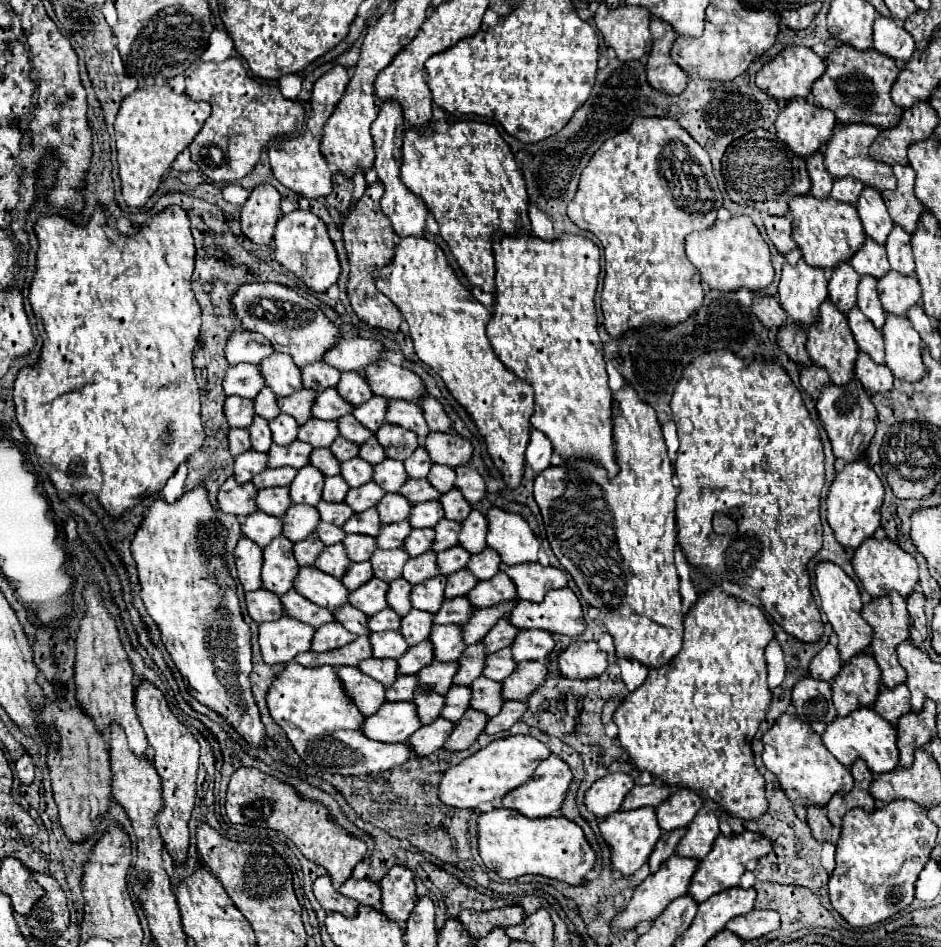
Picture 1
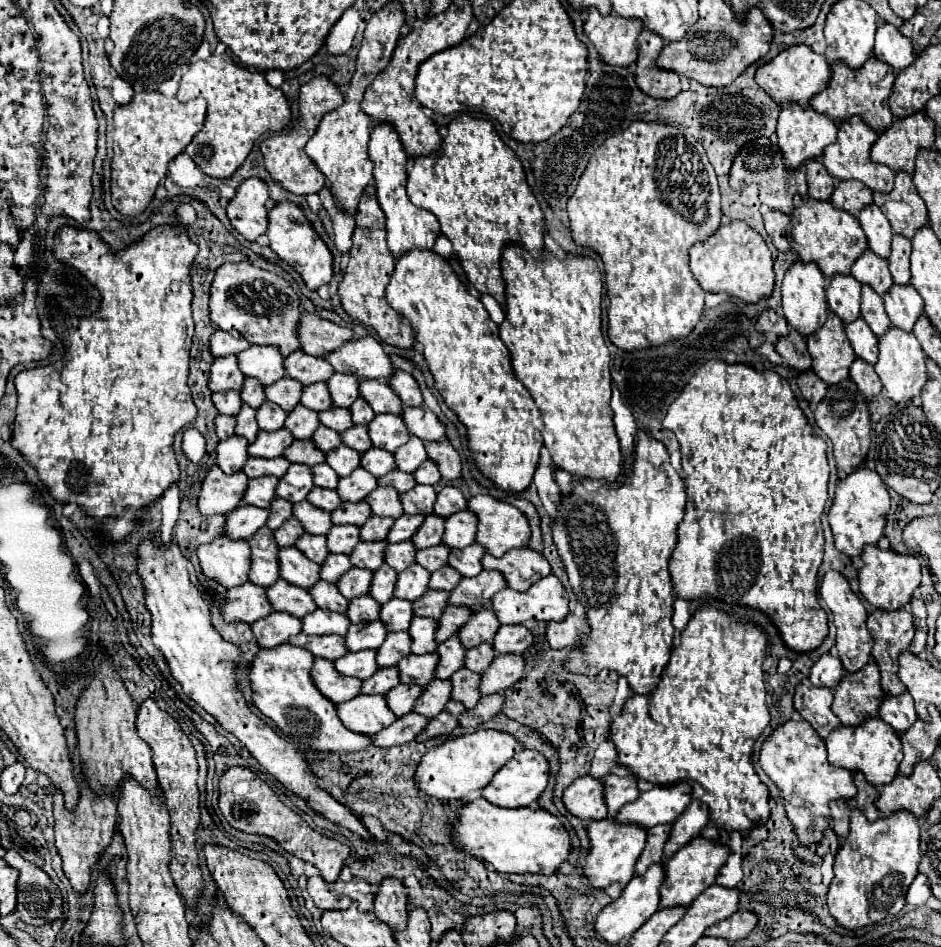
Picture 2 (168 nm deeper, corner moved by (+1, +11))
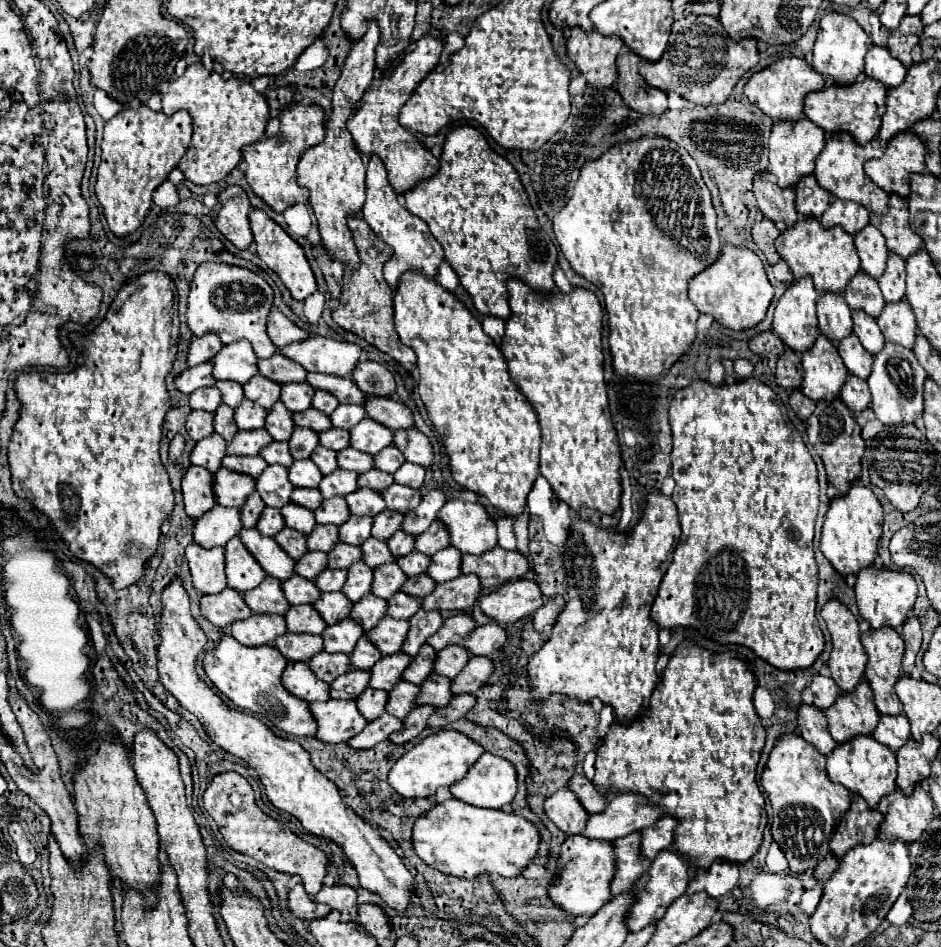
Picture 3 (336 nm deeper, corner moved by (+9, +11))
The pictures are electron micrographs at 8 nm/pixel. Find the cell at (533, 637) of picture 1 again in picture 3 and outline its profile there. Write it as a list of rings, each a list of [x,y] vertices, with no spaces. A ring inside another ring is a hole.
[[[490,622],[486,626],[478,626],[466,640],[462,646],[466,646],[466,650],[470,650],[470,654],[474,656],[490,656],[496,650],[500,650],[508,640],[508,632],[498,626],[496,622]]]

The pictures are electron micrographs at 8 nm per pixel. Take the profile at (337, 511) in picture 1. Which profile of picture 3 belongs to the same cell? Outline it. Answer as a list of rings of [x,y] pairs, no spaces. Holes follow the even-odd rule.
[[[296,488],[292,494],[292,502],[314,512],[322,504],[322,494],[318,488]]]

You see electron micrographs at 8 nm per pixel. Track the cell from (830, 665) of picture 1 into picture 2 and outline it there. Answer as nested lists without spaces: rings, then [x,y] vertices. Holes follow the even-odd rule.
[[[824,654],[814,666],[812,666],[812,672],[810,672],[810,682],[818,688],[830,688],[834,690],[840,680],[844,676],[844,668],[840,664],[838,658],[834,658],[832,654]]]

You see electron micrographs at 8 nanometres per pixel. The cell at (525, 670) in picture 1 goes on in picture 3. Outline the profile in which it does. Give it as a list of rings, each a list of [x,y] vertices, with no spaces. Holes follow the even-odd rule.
[[[472,656],[466,668],[462,670],[462,674],[458,674],[452,680],[452,692],[454,694],[464,694],[464,692],[474,694],[482,686],[488,684],[488,678],[492,676],[492,672],[494,672],[494,662],[490,658]]]

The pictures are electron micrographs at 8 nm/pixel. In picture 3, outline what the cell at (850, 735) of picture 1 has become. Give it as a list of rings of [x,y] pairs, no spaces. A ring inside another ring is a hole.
[[[860,734],[858,738],[838,744],[826,756],[826,772],[832,782],[858,792],[868,802],[868,806],[876,806],[882,796],[890,794],[896,788],[896,756],[888,746],[880,744],[870,734]]]

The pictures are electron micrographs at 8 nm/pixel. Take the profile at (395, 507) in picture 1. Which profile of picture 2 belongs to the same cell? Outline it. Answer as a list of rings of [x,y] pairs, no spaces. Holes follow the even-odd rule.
[[[378,486],[364,500],[370,504],[370,510],[376,516],[398,518],[400,514],[404,514],[402,504],[400,504],[400,494],[396,490],[392,490],[392,488],[380,488]]]

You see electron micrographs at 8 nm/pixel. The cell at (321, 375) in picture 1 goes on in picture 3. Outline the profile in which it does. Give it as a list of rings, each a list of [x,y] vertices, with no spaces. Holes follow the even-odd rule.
[[[274,352],[272,358],[268,360],[260,360],[258,362],[258,370],[262,376],[286,384],[286,382],[306,382],[308,372],[302,370],[302,366],[298,362],[292,362],[290,358],[286,358],[280,352]]]

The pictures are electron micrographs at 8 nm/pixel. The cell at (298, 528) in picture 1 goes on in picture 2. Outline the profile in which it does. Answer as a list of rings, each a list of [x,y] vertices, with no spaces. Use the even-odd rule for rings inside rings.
[[[274,498],[274,502],[270,502],[270,518],[266,522],[266,526],[270,530],[276,530],[278,526],[282,526],[288,518],[292,516],[292,504],[286,502],[284,498]]]

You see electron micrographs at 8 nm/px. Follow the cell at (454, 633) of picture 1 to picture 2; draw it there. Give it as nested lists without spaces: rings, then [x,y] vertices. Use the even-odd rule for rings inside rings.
[[[414,616],[410,622],[410,652],[412,654],[428,654],[428,652],[436,652],[436,642],[434,642],[434,634],[436,634],[436,620],[432,618],[418,618]]]

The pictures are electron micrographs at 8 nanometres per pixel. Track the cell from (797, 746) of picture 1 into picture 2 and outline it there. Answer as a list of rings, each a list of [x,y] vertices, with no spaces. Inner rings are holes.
[[[790,720],[770,734],[760,752],[760,766],[768,774],[768,778],[778,786],[784,800],[786,816],[796,832],[798,842],[808,848],[820,844],[824,832],[830,826],[828,804],[832,800],[850,800],[856,796],[852,772],[836,768],[826,760],[824,740],[804,720]]]

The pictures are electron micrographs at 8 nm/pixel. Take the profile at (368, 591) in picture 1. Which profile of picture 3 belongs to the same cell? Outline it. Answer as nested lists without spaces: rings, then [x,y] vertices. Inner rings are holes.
[[[326,568],[326,570],[316,578],[316,586],[318,586],[322,592],[338,592],[338,590],[342,590],[342,586],[346,584],[346,576],[348,576],[346,570],[330,570],[330,568]]]

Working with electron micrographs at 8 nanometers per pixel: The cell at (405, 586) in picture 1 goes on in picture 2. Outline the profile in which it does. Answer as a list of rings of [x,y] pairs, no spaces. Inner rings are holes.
[[[382,564],[376,572],[374,572],[374,578],[372,578],[372,582],[370,582],[370,596],[376,600],[376,602],[380,602],[380,604],[384,604],[384,602],[388,602],[390,598],[394,598],[394,584],[396,584],[396,572],[390,568],[390,566],[386,566],[386,564]]]

